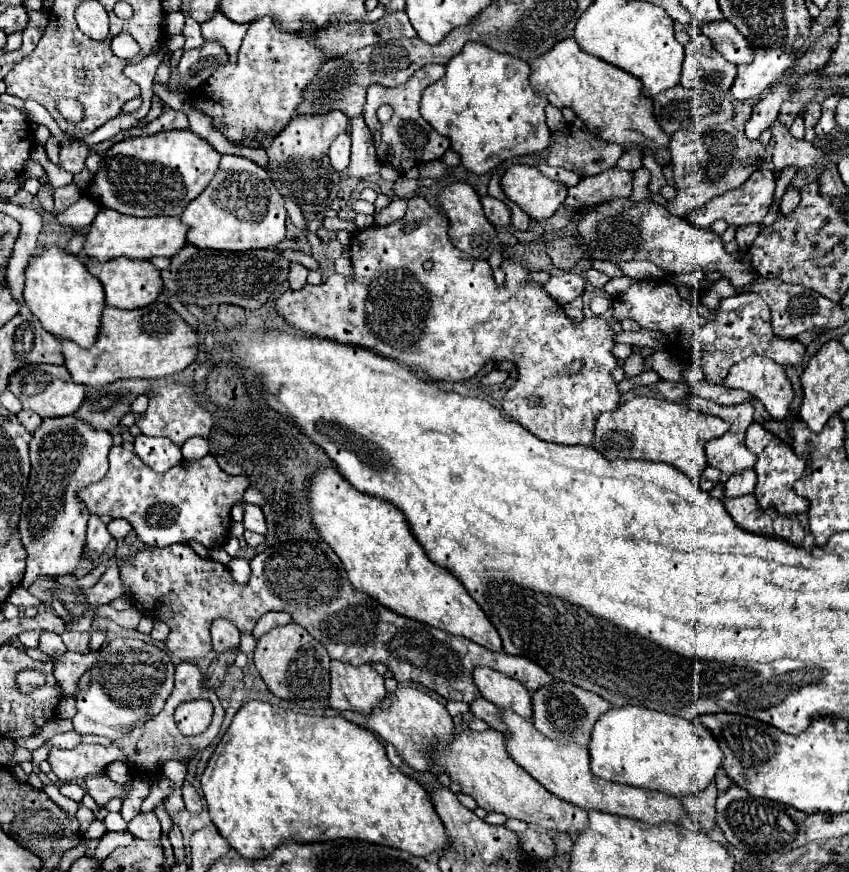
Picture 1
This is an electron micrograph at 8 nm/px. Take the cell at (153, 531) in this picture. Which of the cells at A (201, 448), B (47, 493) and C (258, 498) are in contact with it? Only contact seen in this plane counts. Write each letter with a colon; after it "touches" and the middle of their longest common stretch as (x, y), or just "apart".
A: touches (195, 459)
B: touches (94, 482)
C: touches (243, 493)

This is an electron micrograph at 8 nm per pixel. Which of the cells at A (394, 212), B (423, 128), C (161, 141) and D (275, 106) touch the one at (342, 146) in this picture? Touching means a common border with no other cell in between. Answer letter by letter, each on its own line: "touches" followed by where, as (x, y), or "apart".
A: apart
B: apart
C: apart
D: apart

